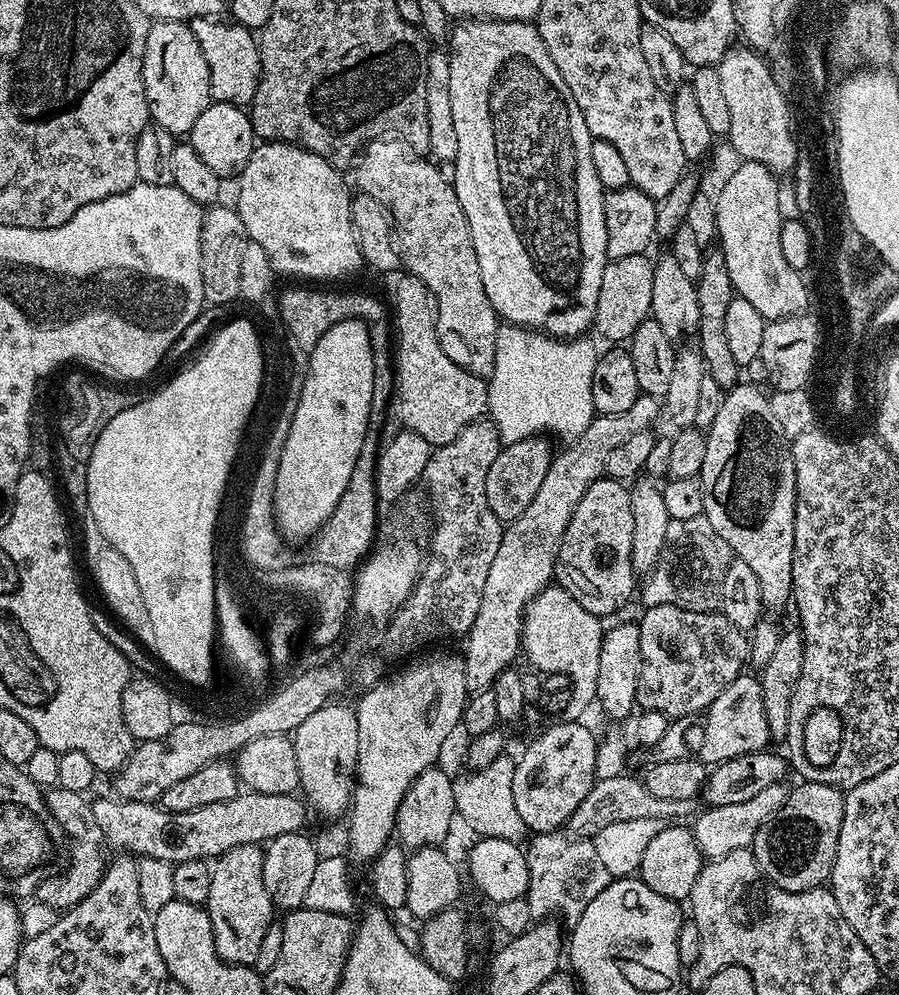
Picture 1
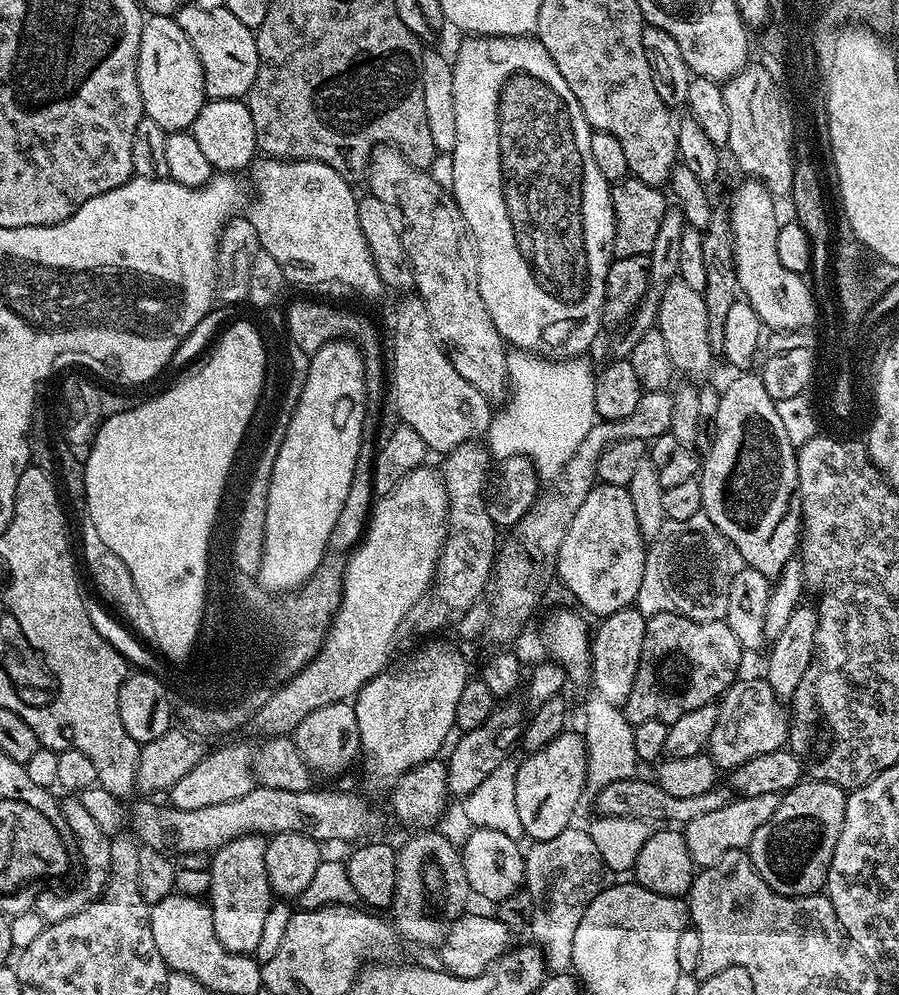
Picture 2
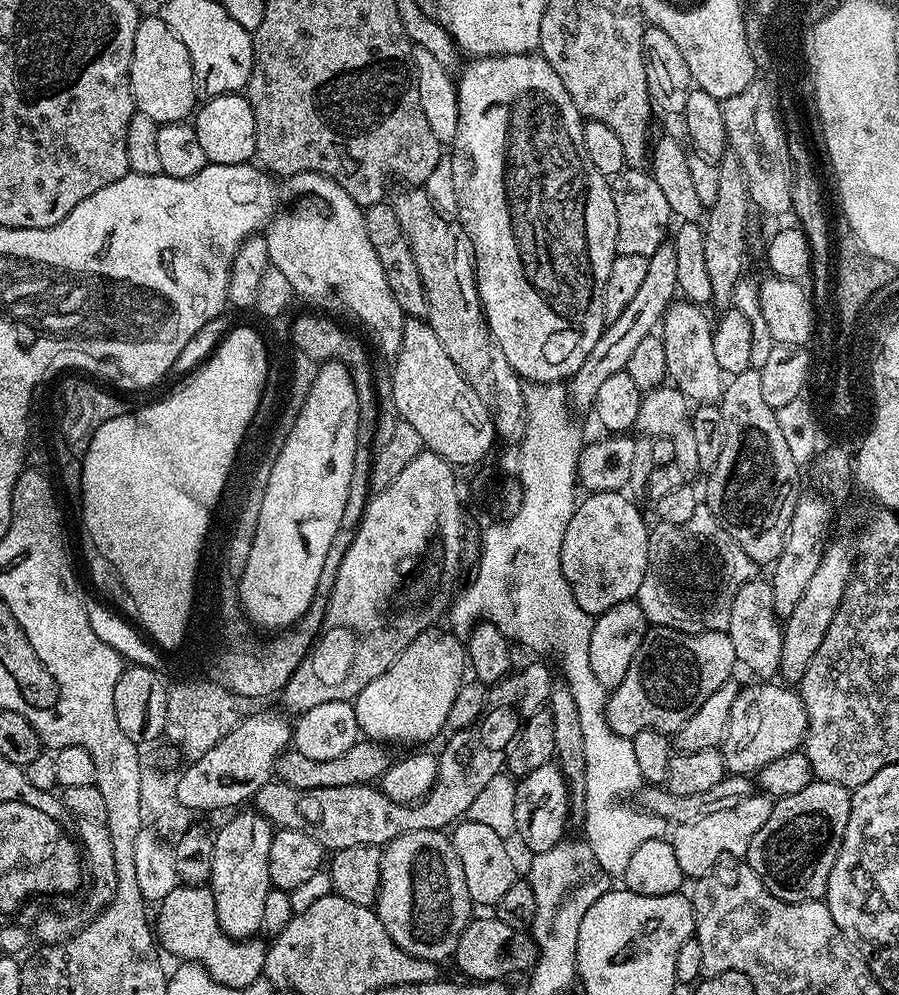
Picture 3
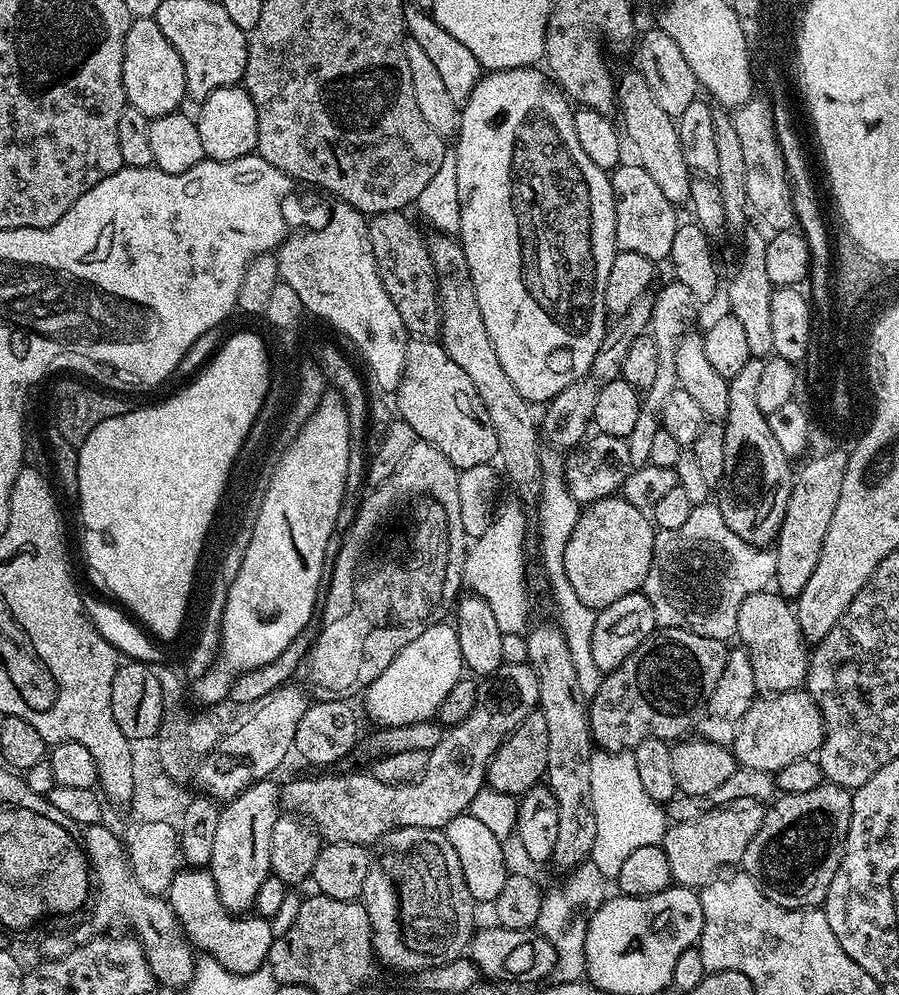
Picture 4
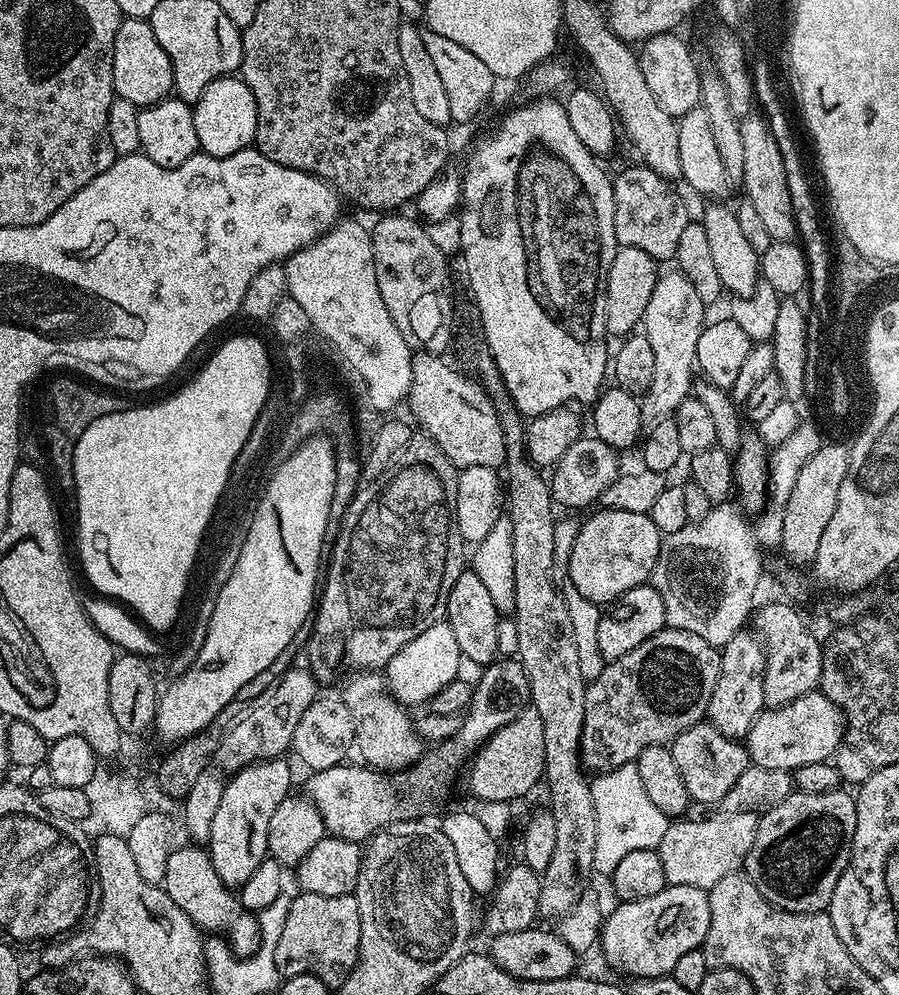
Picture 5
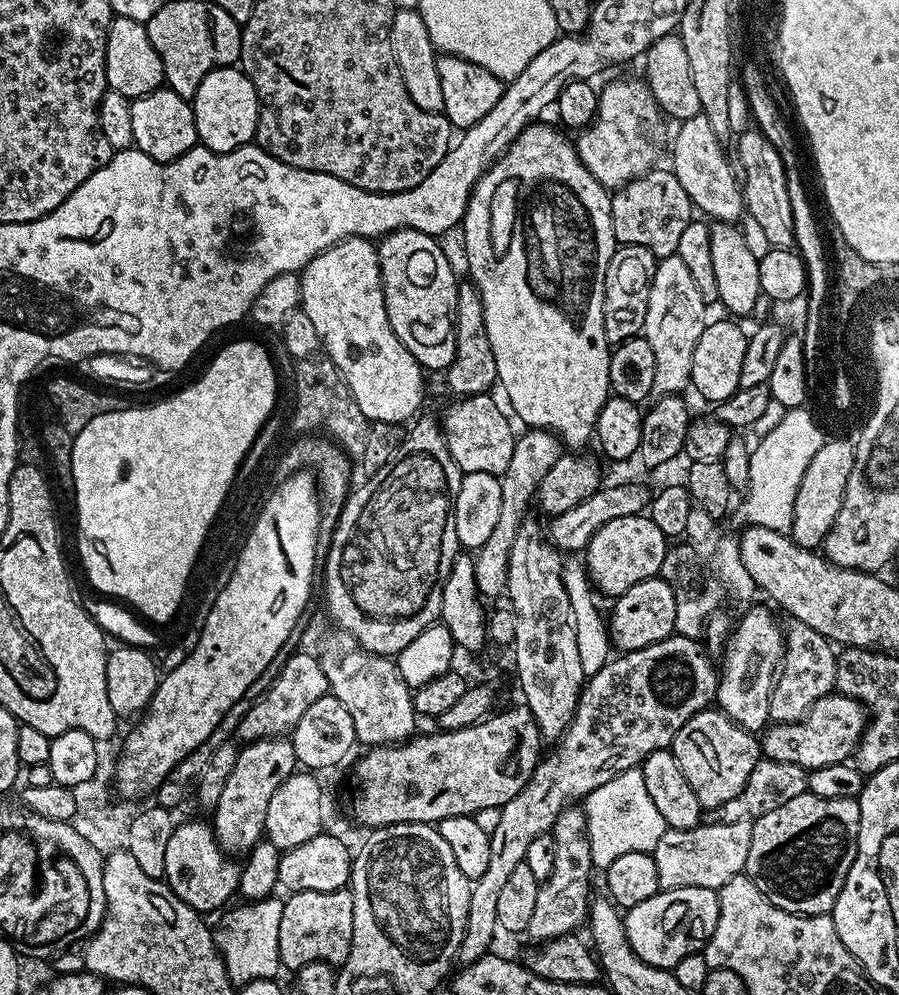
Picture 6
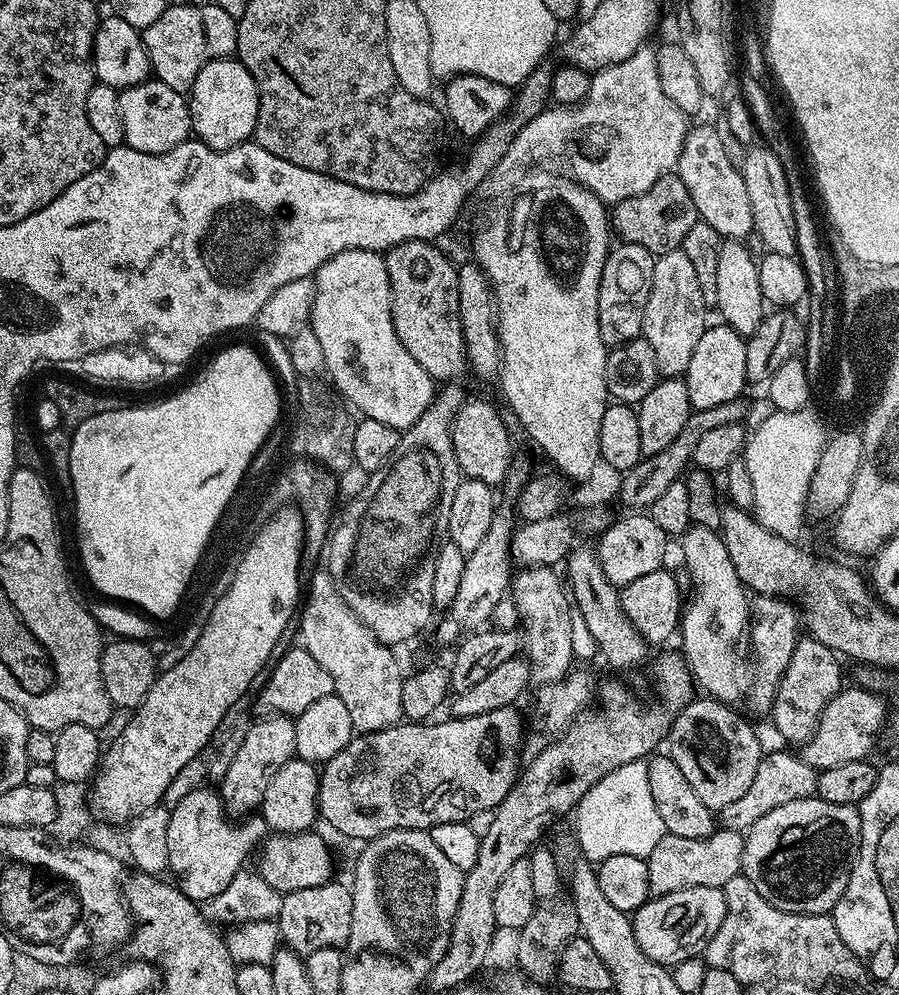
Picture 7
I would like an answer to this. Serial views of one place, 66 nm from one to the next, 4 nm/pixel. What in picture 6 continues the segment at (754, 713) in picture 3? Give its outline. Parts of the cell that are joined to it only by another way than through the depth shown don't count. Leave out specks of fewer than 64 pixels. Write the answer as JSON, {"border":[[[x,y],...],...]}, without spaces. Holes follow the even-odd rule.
{"border":[[[829,694],[818,698],[801,720],[793,724],[773,723],[763,733],[762,752],[767,759],[794,762],[806,770],[843,764],[859,746],[865,723],[864,705],[849,696]]]}

